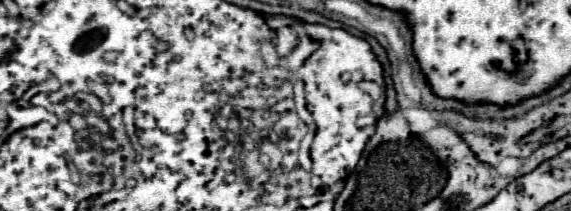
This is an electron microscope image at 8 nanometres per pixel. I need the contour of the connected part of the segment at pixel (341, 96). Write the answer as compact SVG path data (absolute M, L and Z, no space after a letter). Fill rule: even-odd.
M305 24L305 29L312 40L320 42L320 48L299 69L308 108L318 124L310 156L340 156L340 162L358 164L366 142L376 132L374 124L384 114L382 64L364 38L324 24Z

